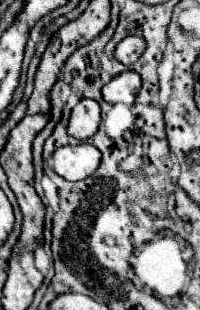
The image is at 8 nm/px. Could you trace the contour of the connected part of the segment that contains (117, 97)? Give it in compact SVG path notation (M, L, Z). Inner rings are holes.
M122 72L118 76L114 76L104 88L102 88L102 96L106 102L110 104L116 104L116 102L122 102L122 104L134 104L136 100L136 94L138 90L142 88L142 78L138 72Z

